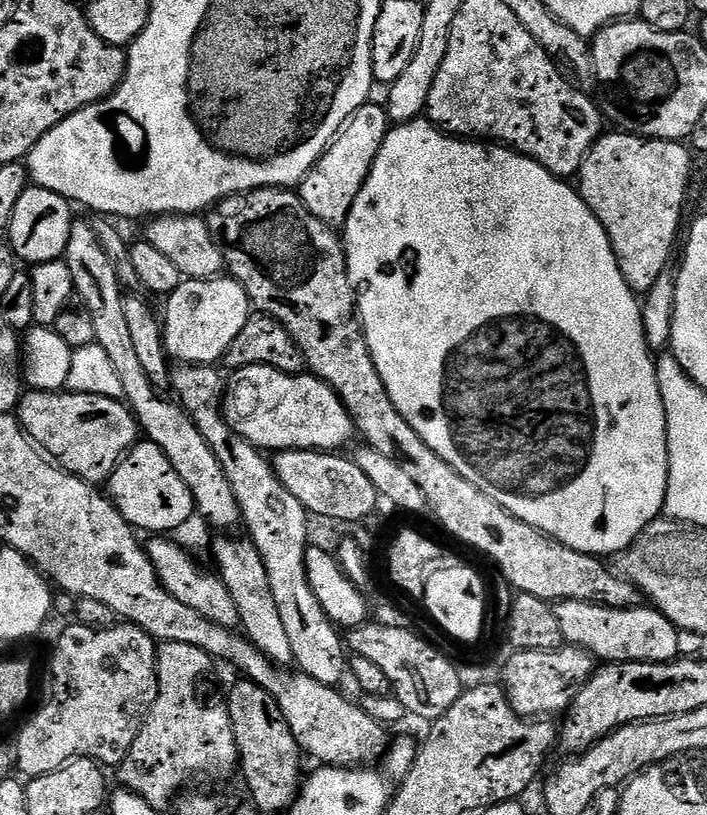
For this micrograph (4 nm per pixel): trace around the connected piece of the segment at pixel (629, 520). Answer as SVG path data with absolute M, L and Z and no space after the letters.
M421 118L389 127L388 136L374 158L374 166L354 198L354 206L342 229L348 277L356 289L358 315L374 366L402 418L466 482L474 482L482 494L498 502L514 518L545 532L579 552L612 558L633 544L663 513L668 485L668 439L666 410L658 390L656 360L648 348L642 326L642 304L637 293L626 286L614 258L606 230L572 188L567 179L550 174L536 160L495 142L457 138L440 131L431 120Z

